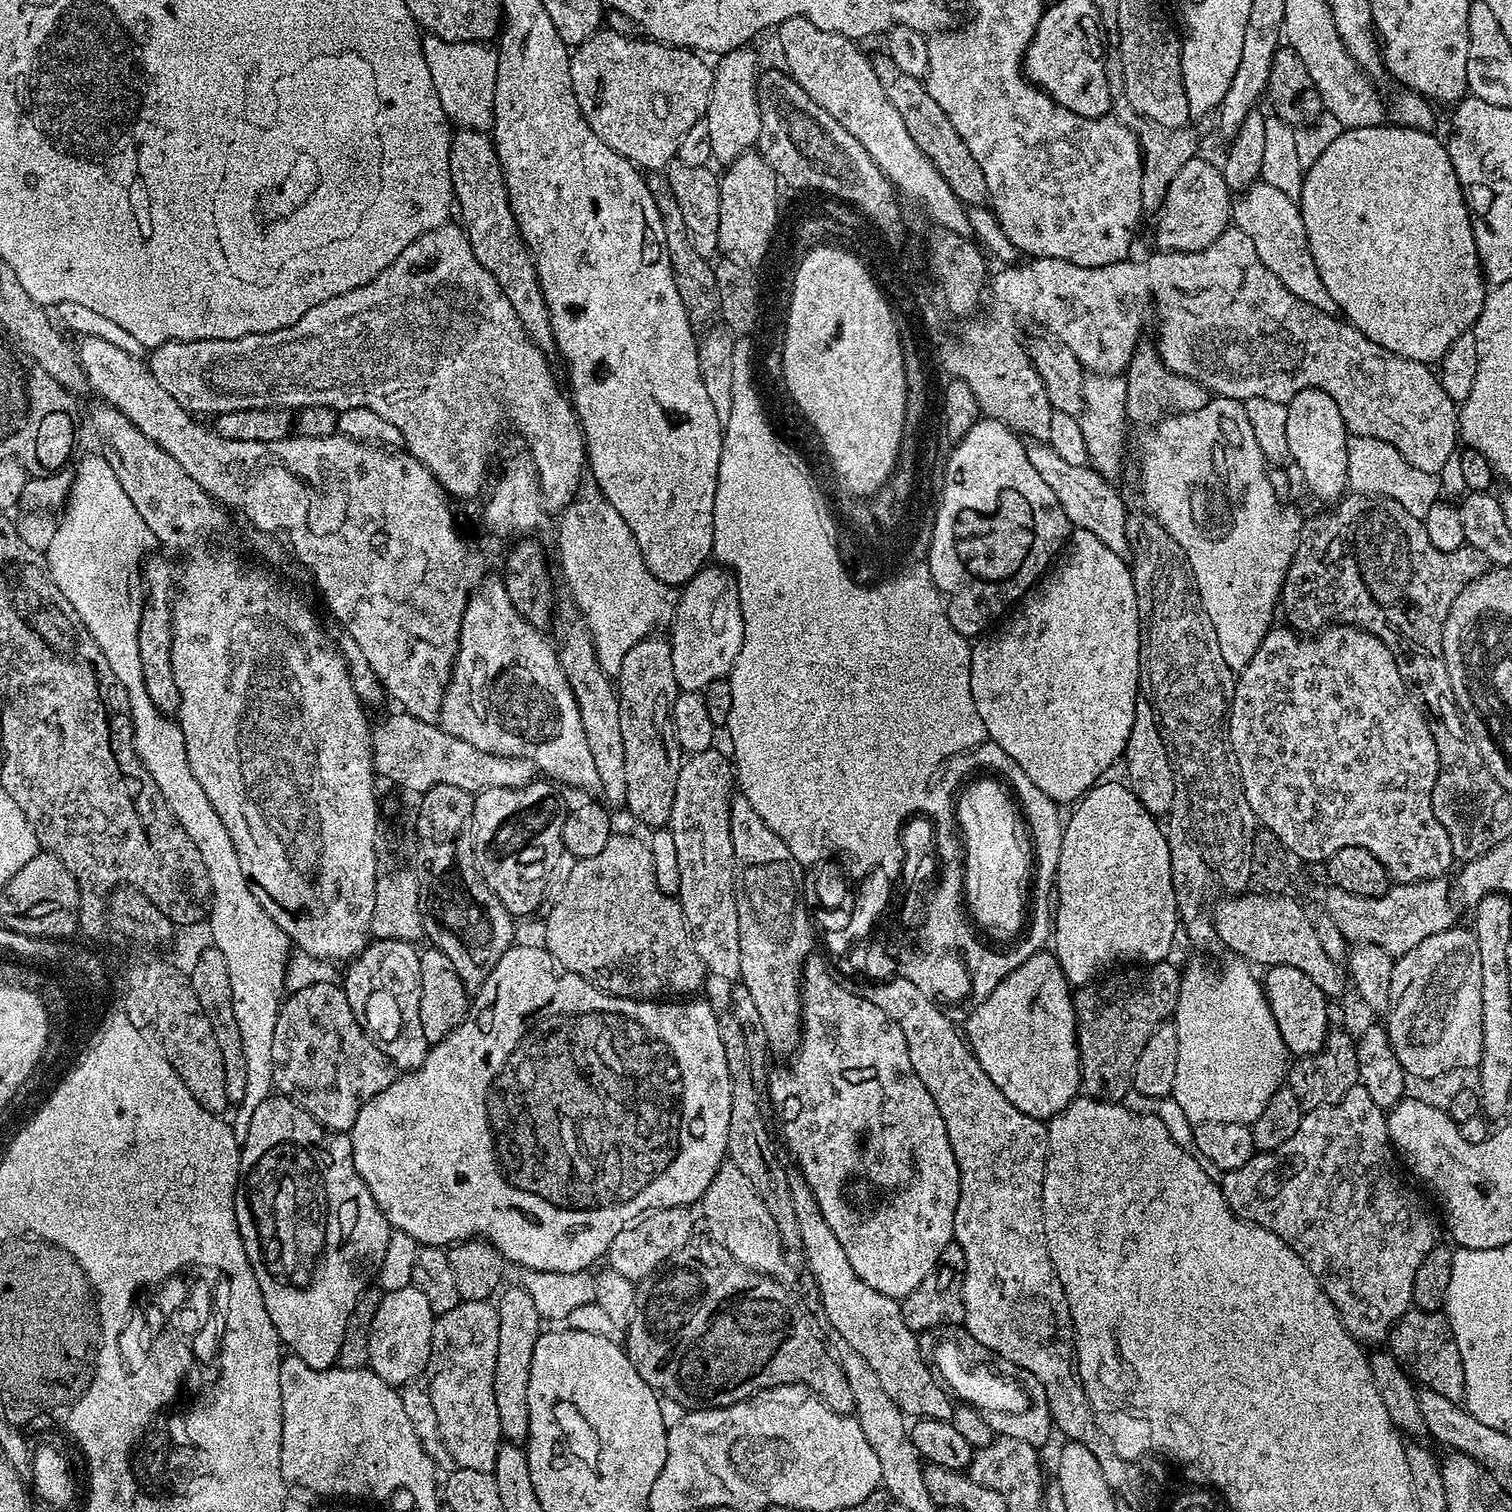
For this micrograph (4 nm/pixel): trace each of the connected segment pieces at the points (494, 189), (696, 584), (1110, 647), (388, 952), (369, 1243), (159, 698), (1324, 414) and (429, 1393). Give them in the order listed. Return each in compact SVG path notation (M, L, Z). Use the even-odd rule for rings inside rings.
M469 128L453 131L450 142L450 182L458 216L460 212L458 220L474 250L474 258L478 258L478 262L482 262L482 266L494 274L498 286L502 286L502 294L510 298L510 306L514 306L514 314L518 314L518 322L522 322L526 334L546 354L551 353L554 341L550 310L538 282L532 252L526 246L518 222L510 210L506 178L498 162L496 144L489 133Z
M705 566L698 574L694 574L694 578L690 578L690 582L679 589L676 611L673 612L670 621L671 628L670 643L674 662L674 678L679 691L703 693L704 688L710 686L710 682L725 679L740 656L744 637L742 606L738 598L736 577L731 571L723 566Z
M1072 528L1058 559L1051 565L1042 583L1024 597L1019 607L1000 626L1001 628L989 640L980 638L972 644L970 654L972 704L978 706L978 714L982 718L982 726L986 726L988 737L998 742L998 746L1002 746L1002 750L1006 750L1006 754L1010 754L1010 758L1014 758L1014 762L1022 766L1022 774L1026 774L1026 778L1030 778L1030 782L1034 782L1034 786L1038 786L1042 794L1056 801L1057 805L1075 805L1091 788L1101 783L1103 776L1100 775L1115 760L1117 763L1123 757L1124 747L1130 738L1130 726L1134 726L1134 710L1140 692L1140 619L1138 618L1138 598L1134 594L1129 561L1125 557L1114 554L1110 546L1105 546L1101 542L1098 534L1090 530Z
M373 939L347 965L344 980L342 976L350 1010L397 1070L419 1068L430 1047L426 1034L422 1034L422 1018L418 1018L420 952L412 948L407 940Z
M270 1098L254 1110L254 1118L250 1118L248 1133L242 1137L240 1150L240 1181L236 1184L236 1221L242 1242L246 1246L246 1258L250 1258L250 1266L254 1270L254 1278L260 1287L264 1299L266 1314L270 1314L270 1322L274 1322L274 1330L280 1336L280 1343L291 1355L302 1358L306 1366L324 1372L333 1367L338 1358L338 1350L342 1350L342 1334L346 1334L346 1322L350 1322L350 1310L358 1302L358 1298L373 1283L374 1277L382 1266L382 1257L386 1254L386 1242L390 1242L393 1229L388 1220L378 1210L378 1202L370 1194L366 1182L358 1174L352 1157L351 1135L334 1132L324 1128L302 1106L292 1100Z
M149 559L142 568L142 583L146 589L146 607L138 630L138 654L142 654L142 674L146 682L146 694L150 694L154 706L158 706L161 712L172 714L180 707L178 686L174 686L174 670L170 666L174 576L172 580L172 568L166 561L151 560Z
M1307 388L1287 403L1286 441L1291 459L1300 467L1304 484L1320 500L1335 502L1348 485L1347 444L1350 437L1334 398L1317 388Z
M461 1300L461 1301L460 1301L460 1304L459 1304L459 1305L458 1305L458 1306L454 1306L454 1310L446 1310L446 1314L445 1314L445 1315L444 1315L444 1317L443 1317L443 1319L440 1319L440 1318L436 1318L436 1319L433 1319L433 1322L432 1322L432 1345L431 1345L431 1346L430 1346L430 1358L429 1358L429 1359L428 1359L428 1361L427 1361L427 1362L426 1362L426 1370L422 1370L422 1374L421 1374L421 1375L420 1375L420 1376L419 1376L419 1378L417 1378L417 1379L416 1379L416 1380L413 1380L413 1381L412 1381L412 1383L411 1383L411 1385L410 1385L410 1391L412 1391L412 1396L413 1396L413 1398L414 1398L414 1399L416 1399L416 1400L420 1400L420 1399L424 1399L424 1428L425 1428L425 1429L424 1429L424 1428L423 1428L423 1431L424 1431L424 1432L425 1432L425 1433L427 1433L427 1432L426 1432L426 1431L428 1431L428 1432L429 1432L429 1434L430 1434L430 1435L432 1435L432 1440L433 1440L433 1442L434 1442L434 1443L436 1443L436 1448L435 1448L435 1447L434 1447L434 1446L432 1446L432 1447L429 1447L429 1448L428 1448L428 1453L429 1453L429 1454L430 1454L430 1458L431 1458L431 1459L432 1459L432 1461L434 1461L434 1462L435 1462L435 1463L436 1463L436 1464L437 1464L437 1466L439 1466L439 1467L440 1467L440 1468L441 1468L441 1469L444 1469L444 1470L455 1470L455 1469L458 1469L458 1468L465 1468L465 1469L466 1469L466 1470L482 1470L482 1471L483 1471L483 1472L492 1472L492 1471L493 1471L493 1470L494 1470L494 1462L495 1462L495 1461L496 1461L496 1459L497 1459L497 1458L498 1458L498 1450L499 1450L499 1449L500 1449L500 1446L501 1446L501 1443L502 1443L502 1437L501 1437L501 1434L500 1434L500 1423L499 1423L499 1422L498 1422L498 1405L496 1405L496 1403L495 1403L495 1402L494 1402L494 1362L495 1362L495 1361L496 1361L496 1360L497 1360L497 1359L498 1359L498 1310L497 1310L497 1309L496 1309L496 1304L495 1304L495 1303L492 1303L492 1302L489 1302L489 1301L486 1301L486 1300ZM443 1319L444 1319L444 1320L445 1320L445 1321L448 1321L448 1322L450 1322L450 1321L451 1321L451 1320L488 1320L488 1324L444 1324L444 1323L448 1323L448 1322L445 1322L445 1321L444 1321L444 1320L443 1320Z

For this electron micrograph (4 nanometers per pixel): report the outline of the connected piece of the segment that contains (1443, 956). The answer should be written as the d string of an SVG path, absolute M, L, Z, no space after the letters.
M1453 926L1438 934L1430 934L1430 938L1418 942L1414 950L1395 957L1386 1027L1394 1054L1398 1062L1402 1062L1405 1077L1436 1080L1459 1068L1475 1069L1482 1058L1482 961L1476 933L1460 927Z

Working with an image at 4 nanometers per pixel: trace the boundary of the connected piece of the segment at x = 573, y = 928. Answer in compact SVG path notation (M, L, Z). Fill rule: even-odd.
M614 834L598 850L598 854L593 854L591 858L576 860L572 867L567 869L564 885L560 888L560 893L556 896L556 901L552 904L552 909L548 912L548 917L544 920L544 940L543 947L548 949L548 953L556 961L557 965L565 972L573 972L575 976L580 976L586 982L590 982L594 987L602 992L608 992L611 996L624 996L627 1000L654 1000L657 998L688 998L703 986L706 981L706 969L702 958L692 945L692 938L688 935L688 926L684 923L684 912L680 909L680 901L676 896L667 896L658 888L658 881L654 876L654 863L651 861L651 850L649 845L639 840L636 836L620 836Z

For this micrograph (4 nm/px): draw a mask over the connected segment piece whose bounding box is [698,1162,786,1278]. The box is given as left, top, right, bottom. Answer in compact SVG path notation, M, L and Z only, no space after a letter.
M731 1162L721 1164L714 1178L710 1178L710 1186L706 1186L706 1194L698 1201L698 1208L704 1211L704 1220L712 1227L711 1235L742 1266L765 1278L783 1274L785 1237L780 1235L774 1218L770 1218L766 1202L762 1202L750 1178L746 1178L738 1166Z

